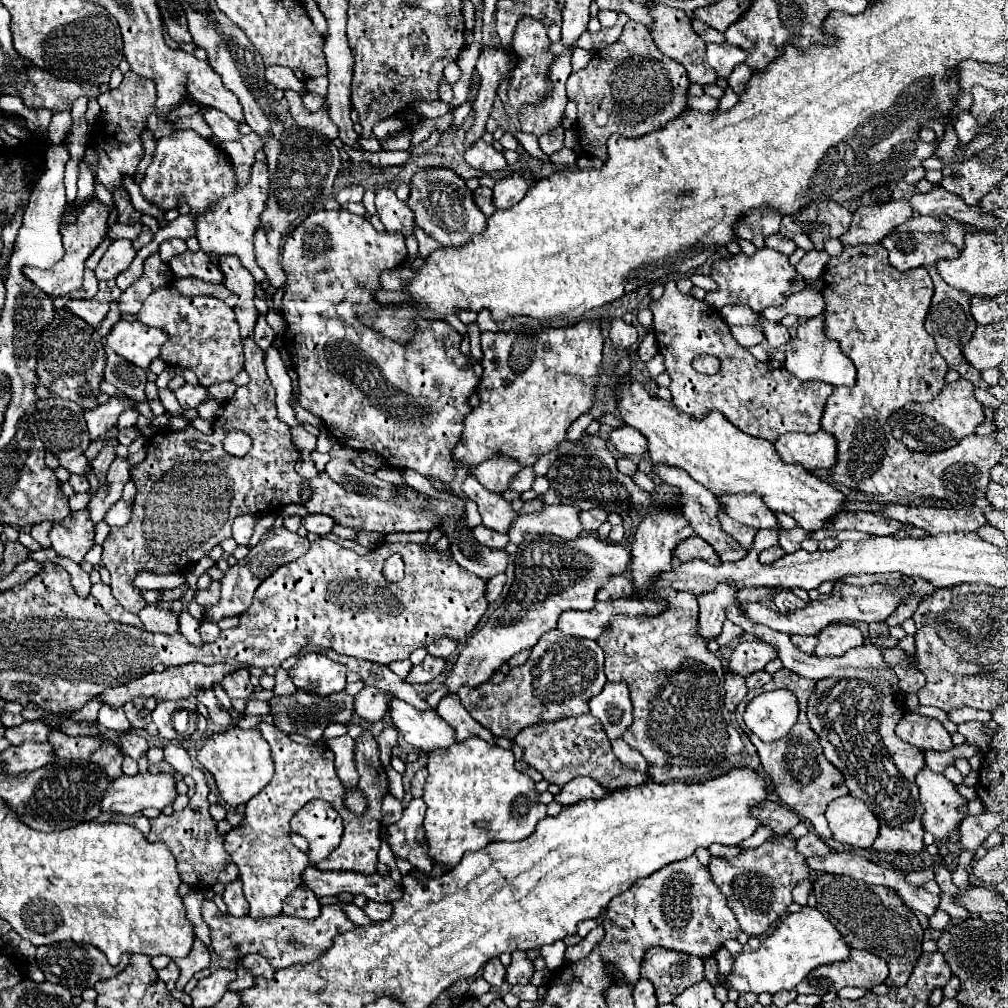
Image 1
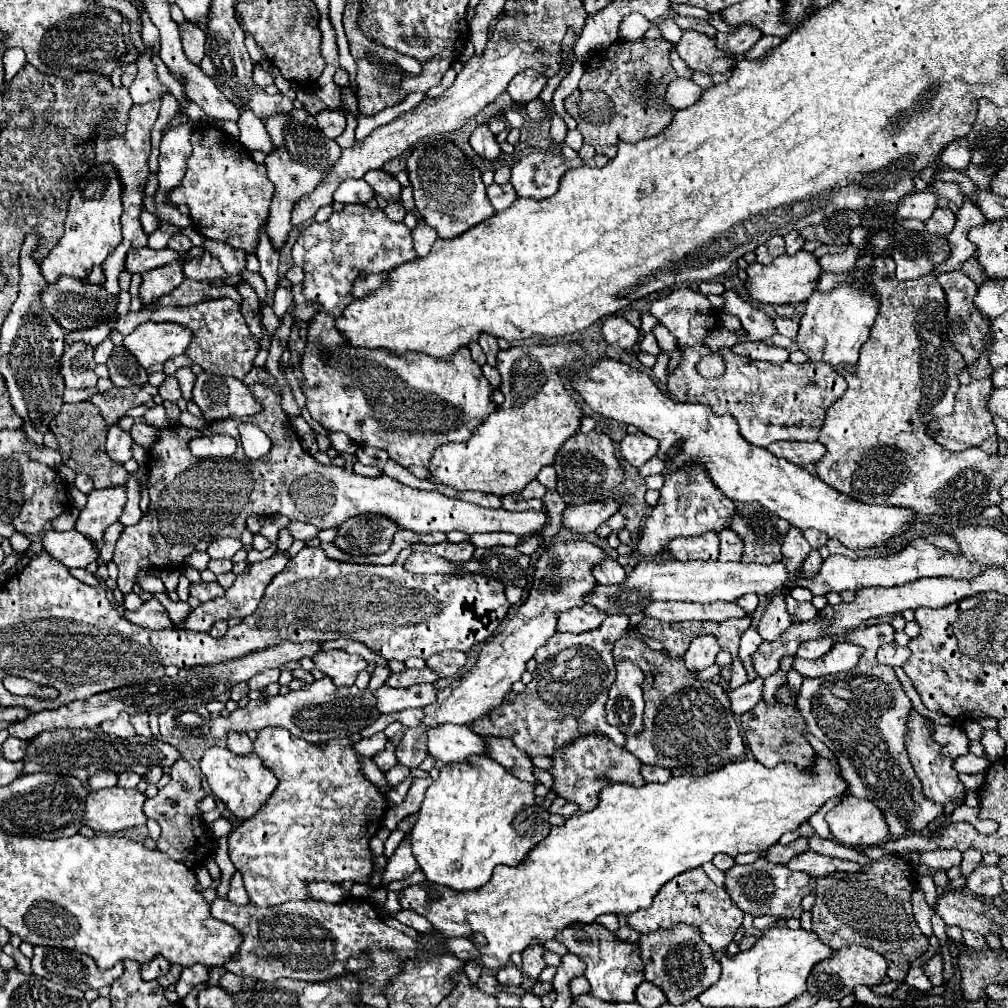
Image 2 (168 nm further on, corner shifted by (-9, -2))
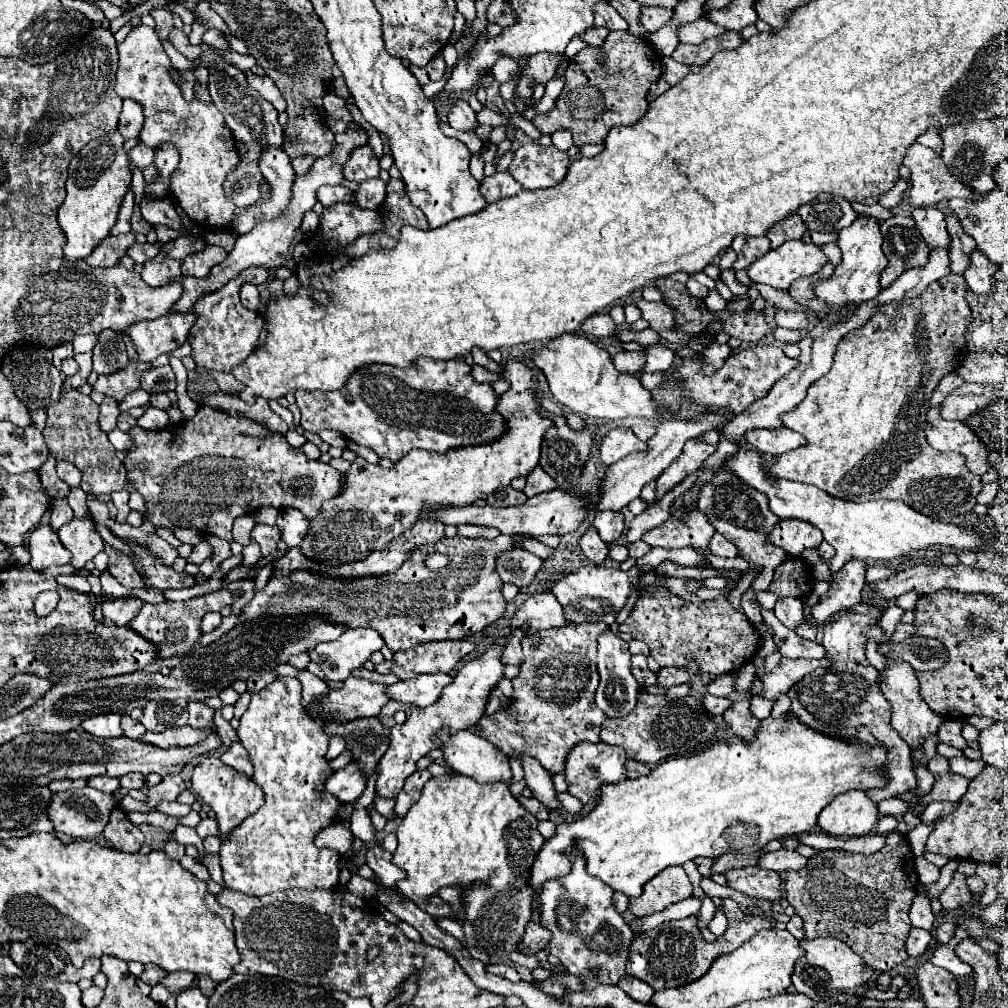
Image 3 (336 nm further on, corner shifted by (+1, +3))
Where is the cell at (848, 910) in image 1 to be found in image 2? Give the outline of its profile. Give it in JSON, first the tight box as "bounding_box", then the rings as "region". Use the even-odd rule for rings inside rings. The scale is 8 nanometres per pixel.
{"bounding_box":[811,856,929,982],"region":[[[883,856],[875,860],[869,866],[863,866],[861,874],[845,874],[845,872],[835,872],[823,878],[815,880],[815,906],[811,908],[813,914],[813,932],[821,936],[825,944],[829,944],[833,950],[839,950],[849,944],[859,944],[867,946],[881,956],[885,956],[889,970],[887,976],[893,982],[905,982],[905,976],[911,968],[911,964],[929,950],[929,940],[921,934],[913,910],[911,910],[911,892],[915,888],[915,872],[911,864],[907,864],[903,858],[897,856]]]}

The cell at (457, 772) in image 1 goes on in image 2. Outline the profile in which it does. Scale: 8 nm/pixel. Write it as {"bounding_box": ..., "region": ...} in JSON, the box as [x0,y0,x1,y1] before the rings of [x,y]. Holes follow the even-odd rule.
{"bounding_box":[411,756,551,890],"region":[[[475,756],[467,764],[445,764],[439,780],[427,788],[419,820],[411,830],[413,854],[427,880],[453,890],[469,890],[487,884],[497,864],[519,864],[551,830],[549,812],[535,800],[535,786],[519,780],[509,768],[503,768],[489,756]]]}

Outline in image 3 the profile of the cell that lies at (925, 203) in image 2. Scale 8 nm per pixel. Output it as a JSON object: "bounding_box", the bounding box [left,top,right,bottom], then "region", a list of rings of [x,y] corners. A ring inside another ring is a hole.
{"bounding_box":[903,143,977,207],"region":[[[913,143],[903,159],[903,165],[911,169],[911,187],[907,191],[907,199],[913,207],[937,205],[943,199],[977,199],[967,185],[959,183],[943,165],[939,153],[933,149]]]}

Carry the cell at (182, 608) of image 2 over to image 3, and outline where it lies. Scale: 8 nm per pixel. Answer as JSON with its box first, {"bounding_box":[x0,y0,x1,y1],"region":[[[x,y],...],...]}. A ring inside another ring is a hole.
{"bounding_box":[103,543,145,589],"region":[[[105,543],[105,549],[103,549],[103,551],[109,555],[107,571],[109,571],[111,575],[115,575],[115,579],[117,579],[121,585],[125,585],[125,587],[139,587],[139,589],[145,587],[145,583],[141,581],[141,575],[133,569],[131,559],[129,559],[123,551],[111,547],[109,543]]]}

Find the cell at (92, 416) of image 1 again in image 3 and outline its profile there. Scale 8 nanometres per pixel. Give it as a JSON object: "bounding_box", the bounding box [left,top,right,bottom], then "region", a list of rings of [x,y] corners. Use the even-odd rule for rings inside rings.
{"bounding_box":[93,361,151,403],"region":[[[129,361],[129,367],[113,373],[113,375],[99,375],[97,383],[93,385],[93,391],[103,393],[103,395],[111,395],[113,399],[117,399],[121,403],[127,393],[139,389],[141,373],[147,371],[149,367],[151,367],[151,363]]]}

